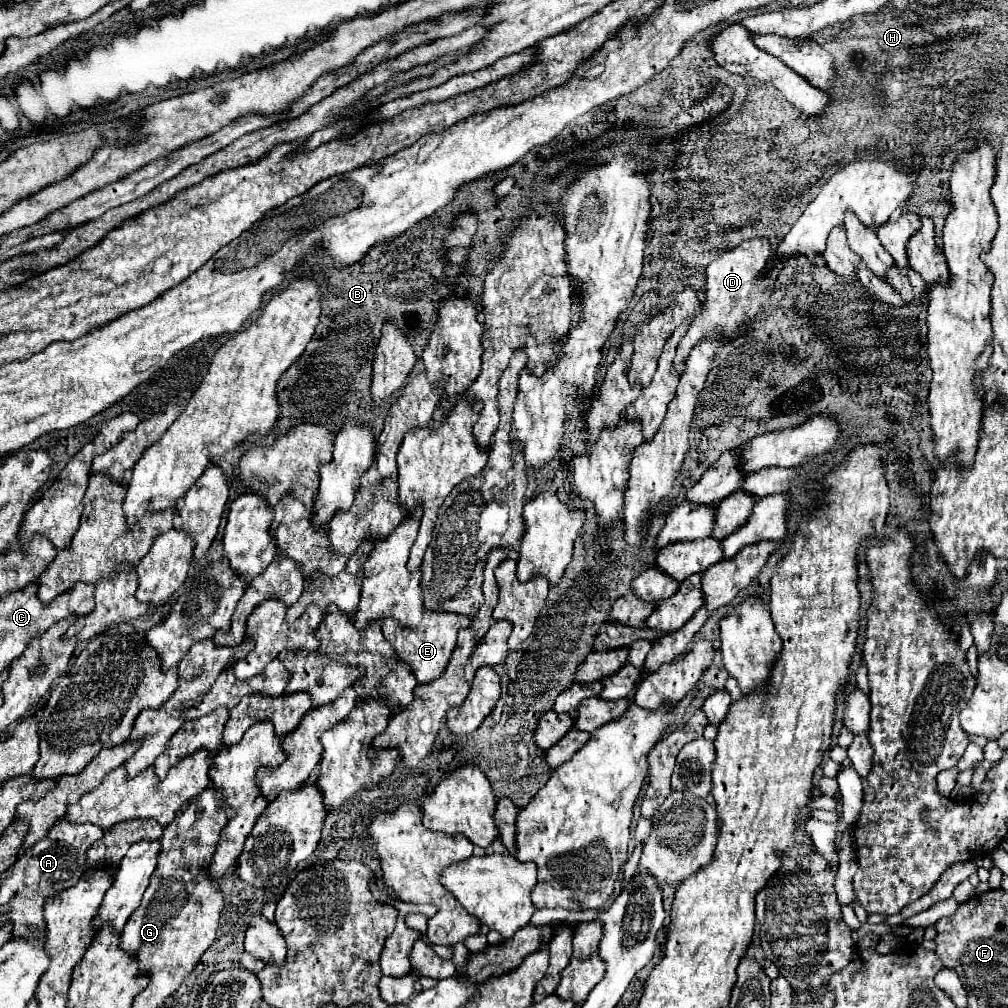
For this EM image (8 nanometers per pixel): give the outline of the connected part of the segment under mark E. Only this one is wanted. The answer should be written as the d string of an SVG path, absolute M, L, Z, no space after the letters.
M425 612L421 624L413 630L401 628L393 620L385 620L381 624L381 628L383 628L383 636L387 638L387 642L395 648L395 654L405 664L411 666L413 676L417 678L417 684L429 684L429 682L437 680L437 676L441 676L441 672L445 672L445 668L451 660L453 648L455 648L457 632L469 624L471 624L469 616L447 614L447 612Z

